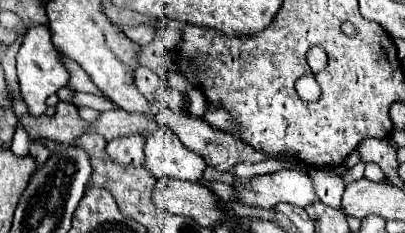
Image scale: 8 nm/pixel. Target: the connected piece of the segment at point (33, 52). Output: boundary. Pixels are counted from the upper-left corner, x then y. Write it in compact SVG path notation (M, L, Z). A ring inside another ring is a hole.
M33 26L25 32L25 38L23 38L21 48L17 52L17 76L19 76L23 100L29 108L29 114L35 116L35 118L45 114L47 98L51 94L57 94L59 88L67 86L69 74L59 60L59 52L55 50L55 46L51 42L51 34L49 34L47 26Z

